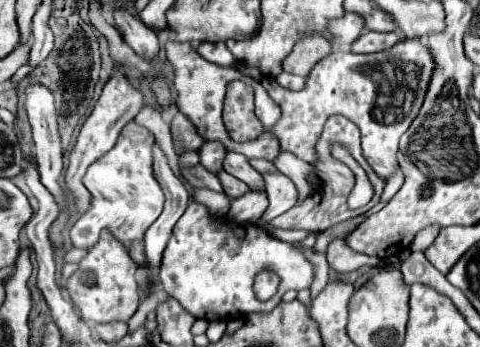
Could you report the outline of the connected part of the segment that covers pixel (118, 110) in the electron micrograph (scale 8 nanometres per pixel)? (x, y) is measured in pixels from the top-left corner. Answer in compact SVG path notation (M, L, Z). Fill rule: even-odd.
M117 72L103 86L103 92L101 92L91 116L85 120L85 124L83 124L79 136L77 136L77 144L69 152L69 164L67 164L67 172L65 172L65 186L75 198L75 214L77 214L77 218L81 218L91 206L91 194L89 194L89 190L83 184L83 176L85 176L87 168L115 146L117 136L123 130L123 126L127 122L131 122L137 116L139 110L141 110L141 92L131 88L127 78L121 72Z

